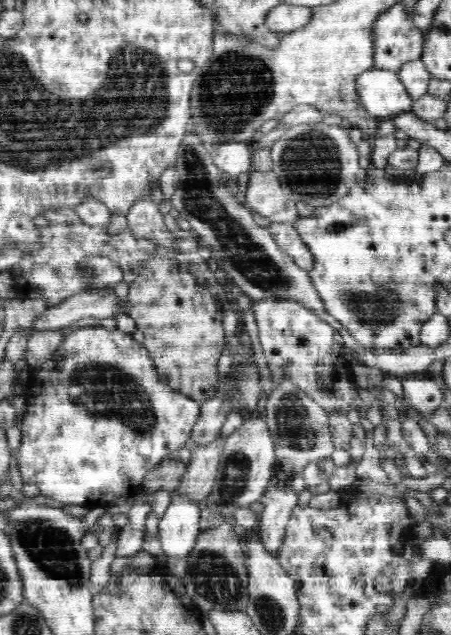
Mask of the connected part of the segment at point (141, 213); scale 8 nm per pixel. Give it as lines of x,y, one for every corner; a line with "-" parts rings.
147,198
137,202
125,215
131,233
147,238
156,245
174,250
172,244
177,238
164,223
162,217
164,214
158,209
157,204
153,203
152,199

